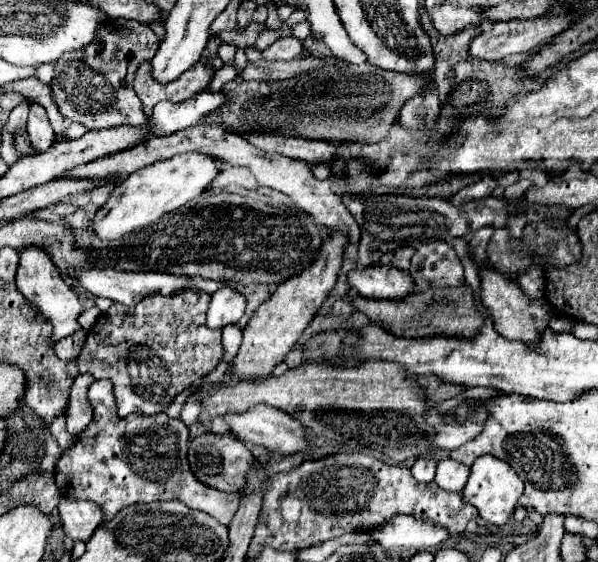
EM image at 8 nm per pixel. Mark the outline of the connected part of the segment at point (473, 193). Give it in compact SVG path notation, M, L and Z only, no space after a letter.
M482 175L476 183L466 185L464 189L460 189L460 191L458 191L456 195L452 195L450 199L452 199L454 205L460 205L460 203L470 201L470 199L482 199L482 197L488 197L488 195L494 191L494 187L496 187L494 177L490 177L490 175Z

